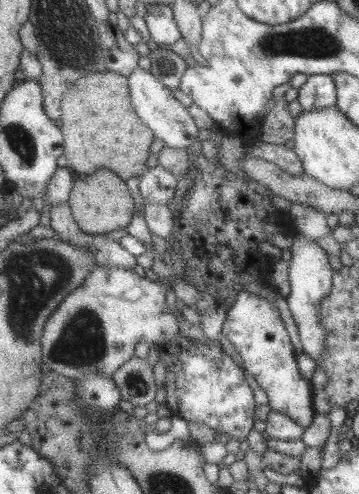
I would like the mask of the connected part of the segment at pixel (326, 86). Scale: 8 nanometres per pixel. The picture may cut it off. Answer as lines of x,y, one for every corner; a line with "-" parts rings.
308,75
297,92
300,113
335,106
336,89
331,75

